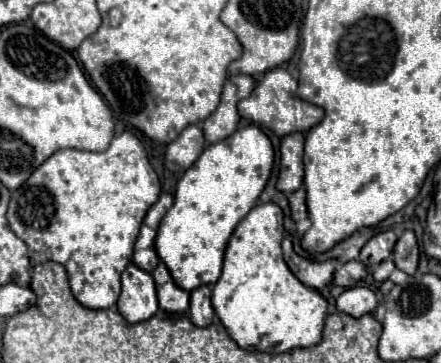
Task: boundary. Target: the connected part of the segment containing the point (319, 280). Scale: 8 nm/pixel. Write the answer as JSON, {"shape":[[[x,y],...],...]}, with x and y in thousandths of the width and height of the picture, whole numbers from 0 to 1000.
{"shape":[[[649,650],[639,661],[639,689],[644,689],[644,716],[653,727],[653,738],[662,744],[662,755],[694,788],[703,793],[735,793],[744,788],[744,777],[753,777],[753,755],[762,741],[762,719],[744,716],[737,722],[719,722],[680,711],[667,689],[662,689],[662,661],[658,650]]]}

